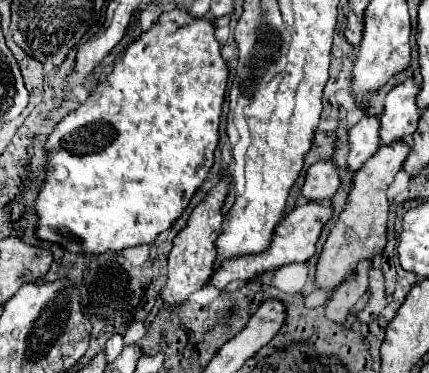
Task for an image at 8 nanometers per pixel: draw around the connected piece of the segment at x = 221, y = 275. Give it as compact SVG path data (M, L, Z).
M305 202L301 206L297 206L293 212L289 212L275 228L271 244L265 252L261 254L251 254L251 256L239 256L239 258L227 258L211 276L211 284L219 290L223 290L229 282L233 280L251 280L257 274L263 272L271 272L277 270L281 266L293 264L293 262L307 262L313 254L315 254L315 242L321 234L321 228L325 226L325 222L331 218L333 210L327 204L319 204L319 202Z

